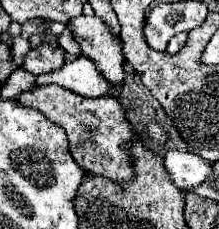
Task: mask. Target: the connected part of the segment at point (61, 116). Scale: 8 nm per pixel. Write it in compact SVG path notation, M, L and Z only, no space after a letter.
M40 85L34 91L18 95L16 99L22 101L22 105L34 105L34 109L42 111L48 119L64 127L70 141L70 153L82 169L104 175L112 181L132 179L132 163L126 147L128 141L132 141L138 135L138 131L130 125L126 111L118 103L118 99L82 97L60 85Z

